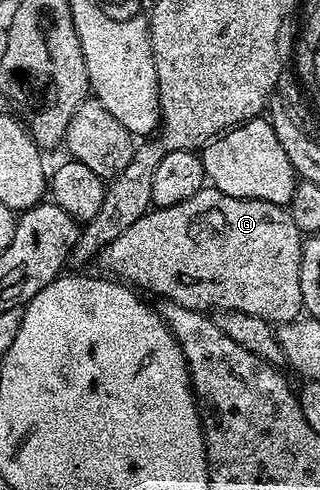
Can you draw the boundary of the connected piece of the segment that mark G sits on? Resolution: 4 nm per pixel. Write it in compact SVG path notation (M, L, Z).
M205 186L193 194L193 198L177 206L152 207L147 215L137 218L129 230L113 238L113 242L109 242L99 253L97 260L120 281L139 290L148 288L156 292L156 297L172 300L194 312L207 314L212 309L241 311L278 326L300 319L304 311L299 277L303 242L299 227L284 205L233 198L221 190Z

